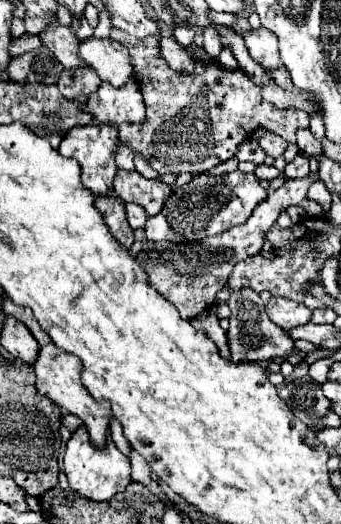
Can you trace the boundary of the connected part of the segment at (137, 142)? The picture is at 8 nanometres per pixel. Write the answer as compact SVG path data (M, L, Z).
M112 27L112 39L120 43L126 41L130 51L132 65L136 69L134 79L140 85L146 105L146 119L140 125L120 127L118 139L134 153L140 153L160 175L204 173L234 157L238 145L258 127L278 133L288 143L296 143L296 131L310 125L304 111L282 111L264 101L260 87L254 85L242 71L224 71L216 61L196 61L194 75L172 73L168 63L160 57L160 43L156 37L144 37L140 41L126 37L126 33Z

